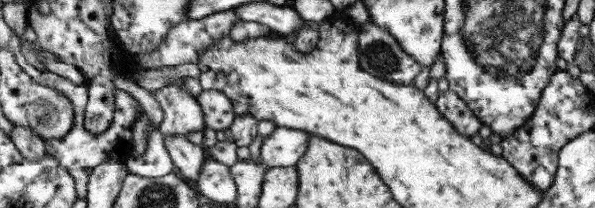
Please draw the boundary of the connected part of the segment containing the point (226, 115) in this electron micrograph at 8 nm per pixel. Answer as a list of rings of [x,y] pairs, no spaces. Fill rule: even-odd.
[[[202,90],[196,99],[201,105],[206,128],[227,131],[236,114],[226,94],[218,90]]]

